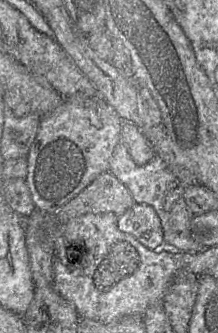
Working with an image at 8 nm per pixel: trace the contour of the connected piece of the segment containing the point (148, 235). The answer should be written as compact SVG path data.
M134 203L118 218L120 230L137 237L150 249L165 244L161 220L153 206Z

